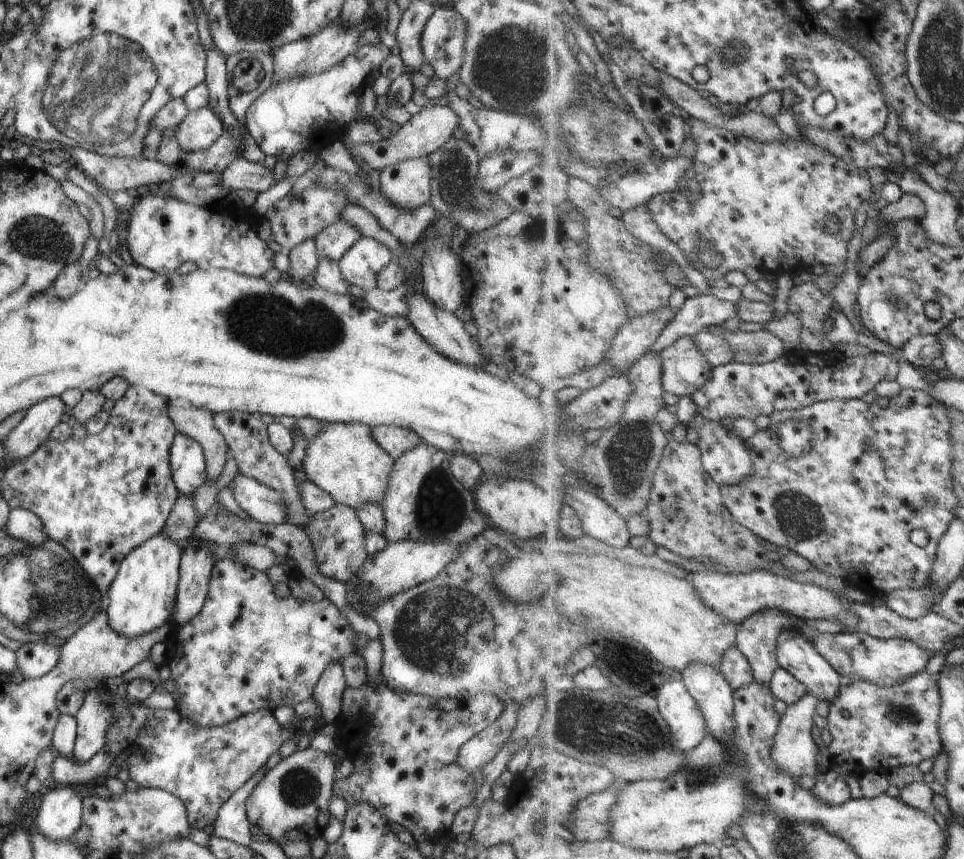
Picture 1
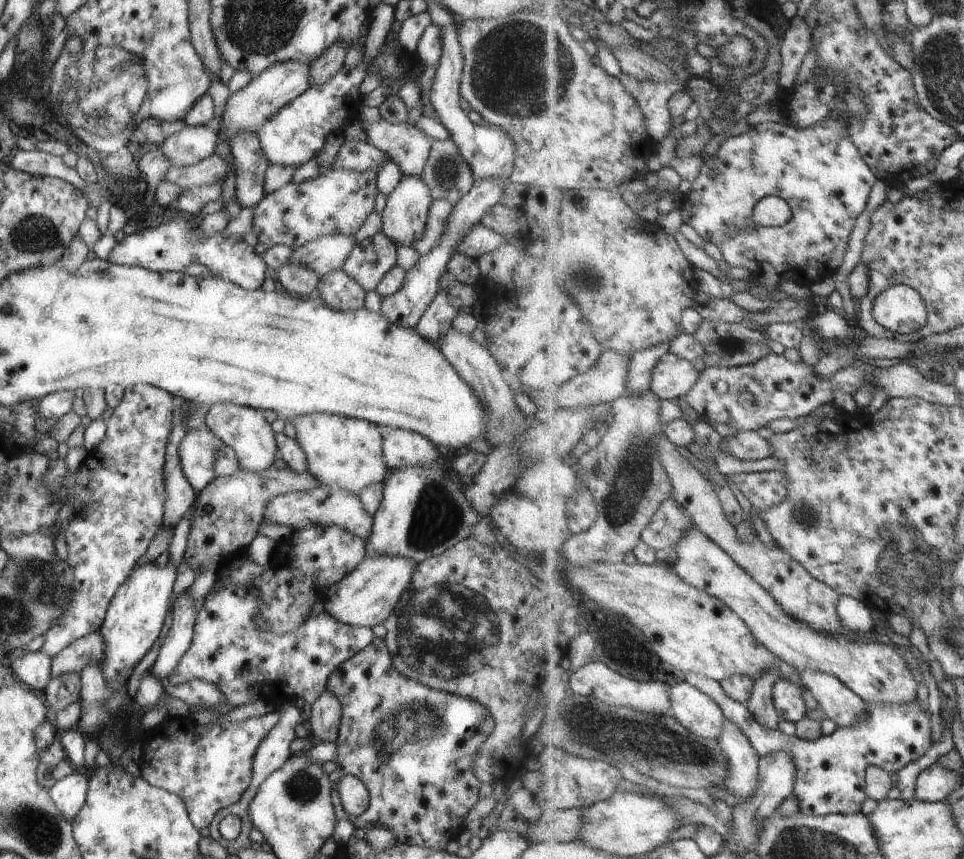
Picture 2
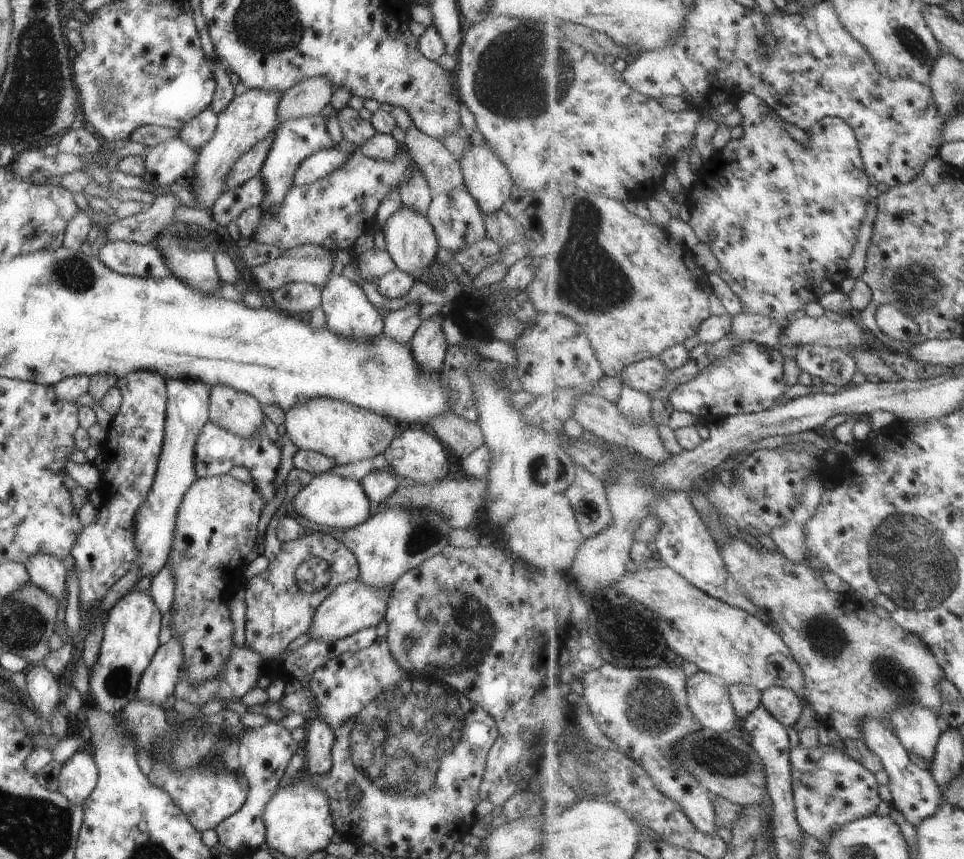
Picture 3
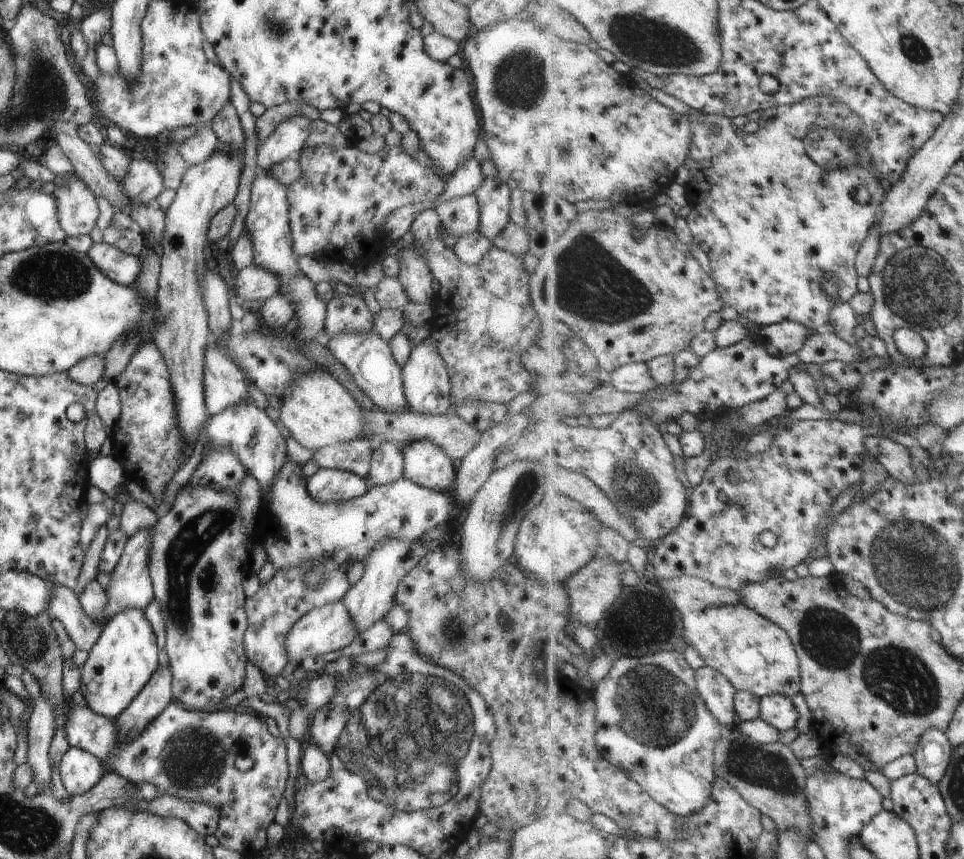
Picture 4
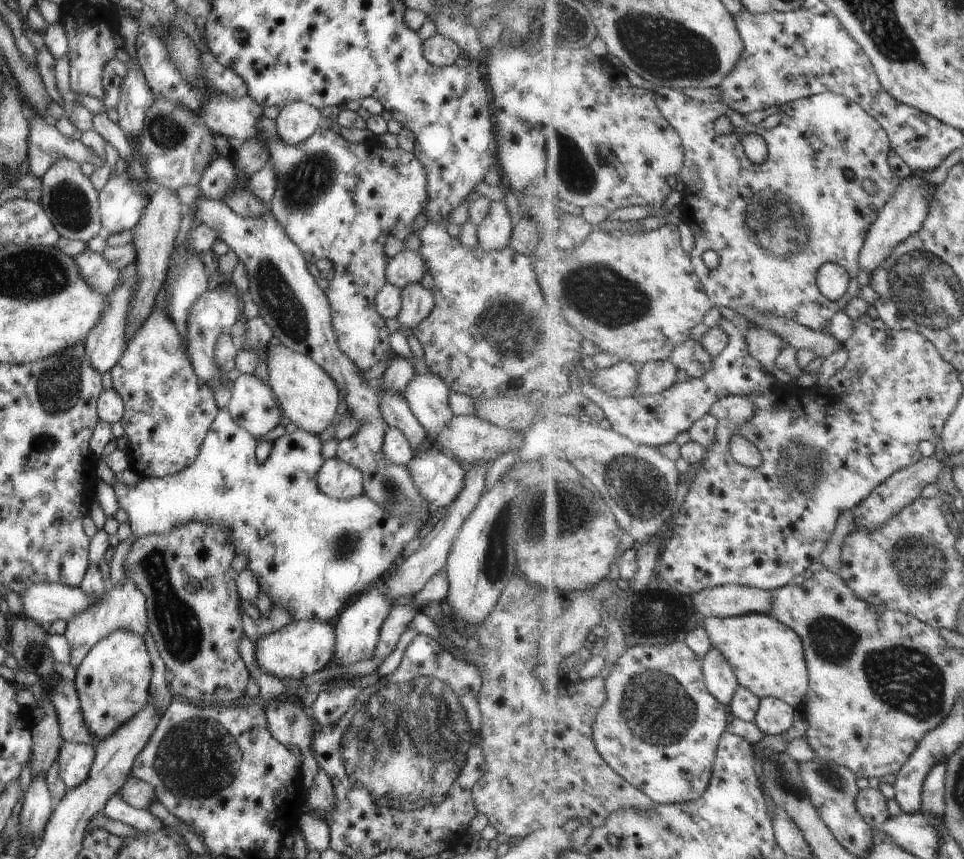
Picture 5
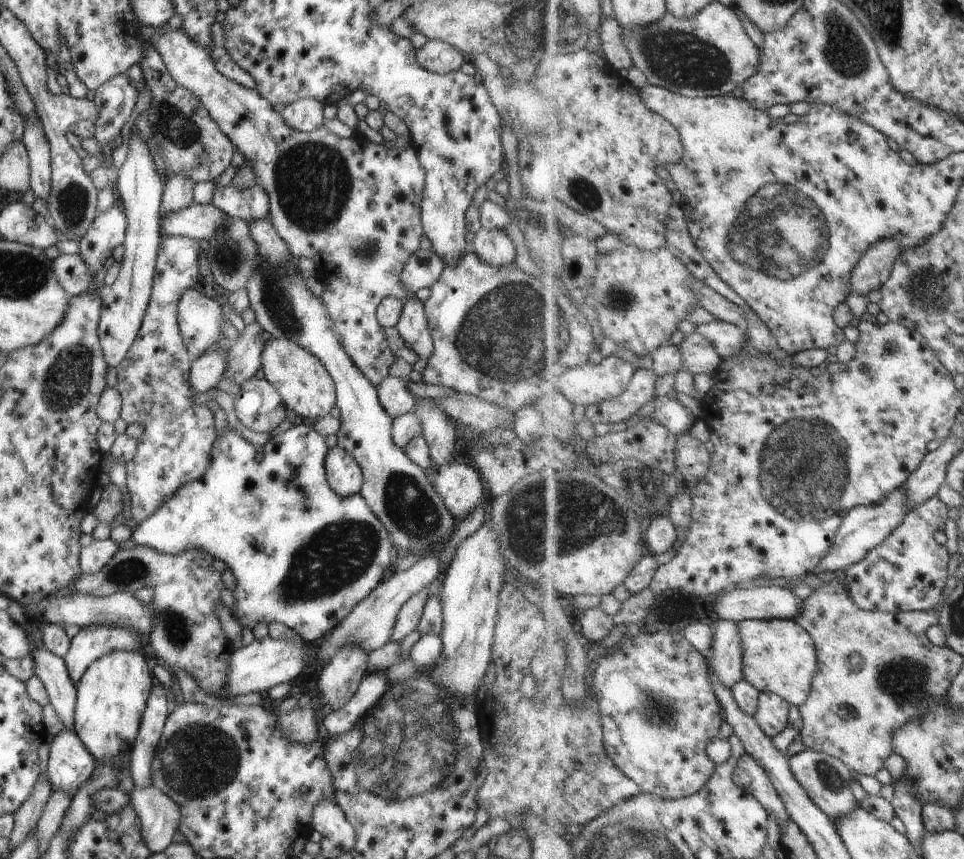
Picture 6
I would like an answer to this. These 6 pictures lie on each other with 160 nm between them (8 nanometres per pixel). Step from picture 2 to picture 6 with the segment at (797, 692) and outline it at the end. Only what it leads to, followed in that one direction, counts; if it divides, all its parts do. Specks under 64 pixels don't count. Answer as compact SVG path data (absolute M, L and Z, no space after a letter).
M760 693L760 706L754 717L769 738L775 738L789 726L789 706L784 698L775 693Z

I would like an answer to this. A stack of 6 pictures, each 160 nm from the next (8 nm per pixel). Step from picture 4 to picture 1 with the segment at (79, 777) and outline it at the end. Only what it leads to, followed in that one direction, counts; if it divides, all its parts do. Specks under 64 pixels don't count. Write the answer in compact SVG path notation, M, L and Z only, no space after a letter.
M53 784L43 791L31 828L52 841L72 840L81 809L82 800L72 786Z

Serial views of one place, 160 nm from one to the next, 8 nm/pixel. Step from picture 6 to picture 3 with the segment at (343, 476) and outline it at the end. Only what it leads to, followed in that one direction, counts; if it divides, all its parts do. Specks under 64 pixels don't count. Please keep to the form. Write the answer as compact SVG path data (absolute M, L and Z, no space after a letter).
M319 473L311 481L295 494L293 508L299 516L311 522L331 528L348 529L367 520L371 510L370 502L359 481L351 478Z

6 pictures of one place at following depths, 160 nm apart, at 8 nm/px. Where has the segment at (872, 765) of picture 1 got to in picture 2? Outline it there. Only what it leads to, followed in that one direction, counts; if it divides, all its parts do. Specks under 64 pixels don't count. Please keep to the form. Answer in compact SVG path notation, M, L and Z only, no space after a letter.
M694 672L684 673L684 680L712 696L721 705L726 718L745 733L760 756L767 756L774 751L785 751L793 757L798 769L793 795L798 799L799 811L807 816L863 812L863 804L870 798L866 770L871 765L881 767L888 773L896 773L909 762L925 756L932 745L931 714L921 710L918 700L908 705L867 703L868 716L861 725L837 726L837 730L829 736L823 736L819 740L805 740L796 734L785 735L779 729L772 731L765 728L751 714L746 704L732 699L716 680Z

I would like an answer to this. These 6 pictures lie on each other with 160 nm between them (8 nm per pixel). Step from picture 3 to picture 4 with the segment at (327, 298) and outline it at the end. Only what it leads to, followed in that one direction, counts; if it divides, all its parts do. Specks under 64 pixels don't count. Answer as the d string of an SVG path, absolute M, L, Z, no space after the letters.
M338 332L330 338L328 345L333 358L345 366L354 383L379 410L386 413L402 413L406 410L400 366L393 360L389 345L377 333Z

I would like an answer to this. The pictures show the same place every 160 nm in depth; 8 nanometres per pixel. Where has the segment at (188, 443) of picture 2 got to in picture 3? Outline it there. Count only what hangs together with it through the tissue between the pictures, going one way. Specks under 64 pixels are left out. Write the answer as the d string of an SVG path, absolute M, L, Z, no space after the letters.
M207 421L198 432L194 444L193 468L196 478L225 474L232 466L246 468L261 500L265 504L268 503L276 492L273 479L279 466L279 456L281 456L281 448L269 438L263 429L252 432L251 436L240 437L238 434Z

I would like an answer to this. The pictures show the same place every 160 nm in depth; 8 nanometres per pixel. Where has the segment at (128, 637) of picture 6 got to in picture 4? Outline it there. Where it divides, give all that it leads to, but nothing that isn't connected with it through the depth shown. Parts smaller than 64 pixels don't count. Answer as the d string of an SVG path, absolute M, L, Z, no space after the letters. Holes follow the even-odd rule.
M152 527L147 530L137 530L137 533L127 538L121 556L117 564L110 572L106 584L106 603L102 610L102 624L113 618L118 612L125 609L137 609L143 611L152 597L152 584L148 569L148 550L150 545L150 534ZM53 585L45 612L50 619L59 620L77 650L88 650L99 638L102 626L88 617L81 608L76 594L64 586Z

